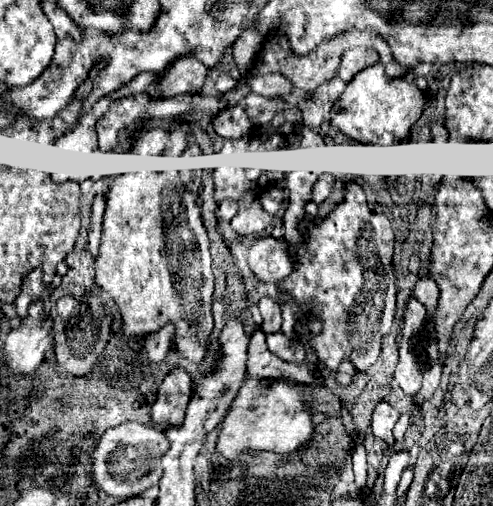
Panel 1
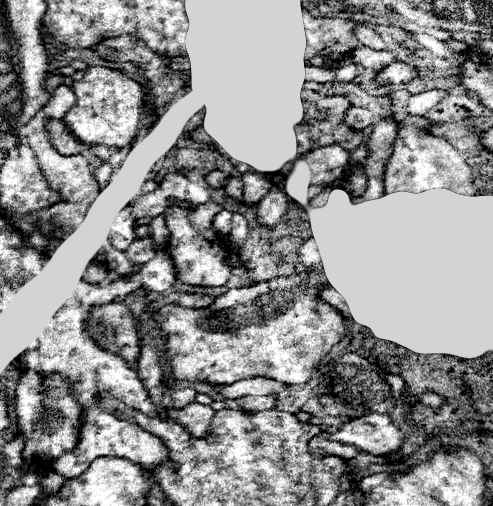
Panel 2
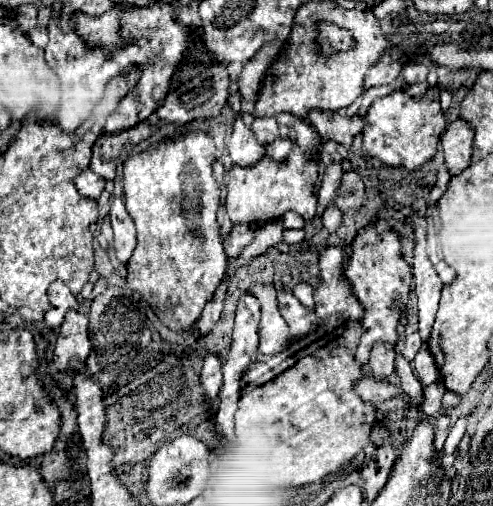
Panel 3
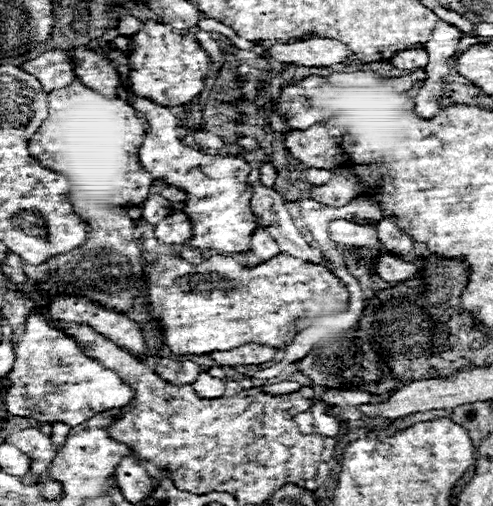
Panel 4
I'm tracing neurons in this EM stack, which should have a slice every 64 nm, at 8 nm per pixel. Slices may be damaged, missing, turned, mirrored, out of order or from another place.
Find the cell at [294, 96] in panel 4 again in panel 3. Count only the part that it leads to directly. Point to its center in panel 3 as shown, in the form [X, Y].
[379, 277]

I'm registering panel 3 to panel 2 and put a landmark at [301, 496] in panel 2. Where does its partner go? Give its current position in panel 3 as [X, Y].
[10, 275]

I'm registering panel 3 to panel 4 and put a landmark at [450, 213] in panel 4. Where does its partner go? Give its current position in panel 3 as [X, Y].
[274, 419]

